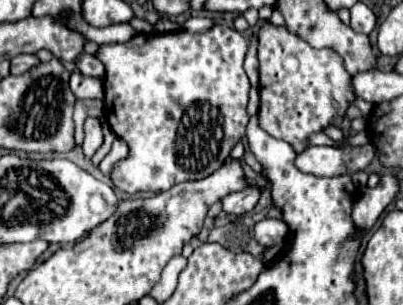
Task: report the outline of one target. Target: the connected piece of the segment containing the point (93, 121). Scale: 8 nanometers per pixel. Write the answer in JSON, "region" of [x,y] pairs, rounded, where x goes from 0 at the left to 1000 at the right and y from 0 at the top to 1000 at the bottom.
{"region":[[[213,387],[208,400],[208,472],[203,492],[213,505],[213,518],[228,518],[233,498],[253,479],[253,420],[248,420],[248,393],[243,387]]]}

